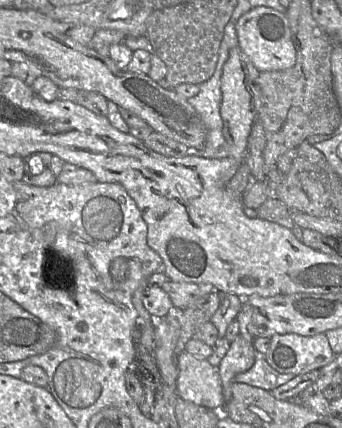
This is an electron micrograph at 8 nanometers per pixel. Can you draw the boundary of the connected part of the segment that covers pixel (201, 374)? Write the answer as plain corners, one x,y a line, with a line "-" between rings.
186,351
178,355
177,366
177,396
210,410
222,411
226,399
218,367

